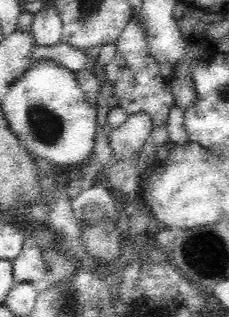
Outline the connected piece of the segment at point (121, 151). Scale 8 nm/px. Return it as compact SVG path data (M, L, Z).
M136 112L130 114L120 127L110 129L107 136L116 158L124 161L140 151L153 126L152 116L148 112Z

